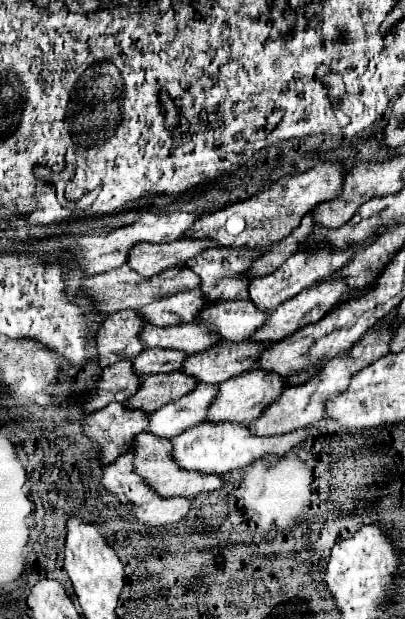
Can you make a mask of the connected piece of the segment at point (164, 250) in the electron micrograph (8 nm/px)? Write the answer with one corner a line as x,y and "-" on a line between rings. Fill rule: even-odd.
179,238
173,242
161,242
161,244
141,242
131,248
127,264
141,276
149,278
163,272
165,268
185,264
185,260
213,246
217,244
209,244
209,240
189,240
189,238

